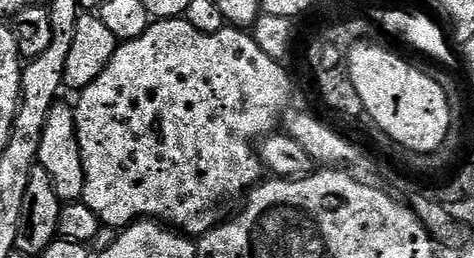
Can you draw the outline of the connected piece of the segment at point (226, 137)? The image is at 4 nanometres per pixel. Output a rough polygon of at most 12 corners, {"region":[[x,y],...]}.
{"region":[[158,20],[77,93],[81,203],[201,238],[290,76]]}

